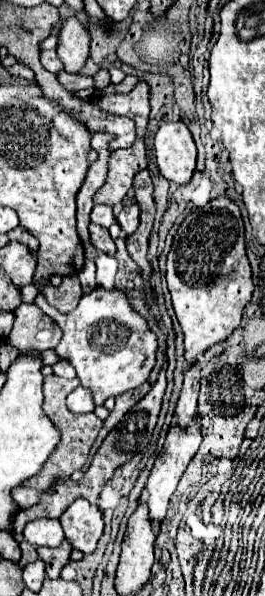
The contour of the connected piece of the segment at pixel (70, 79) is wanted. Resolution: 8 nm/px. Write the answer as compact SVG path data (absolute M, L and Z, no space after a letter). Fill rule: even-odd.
M60 71L58 73L58 79L60 83L68 89L68 91L80 91L80 89L90 89L94 87L94 79L88 77L88 75L80 75L80 73L66 73L66 71Z

